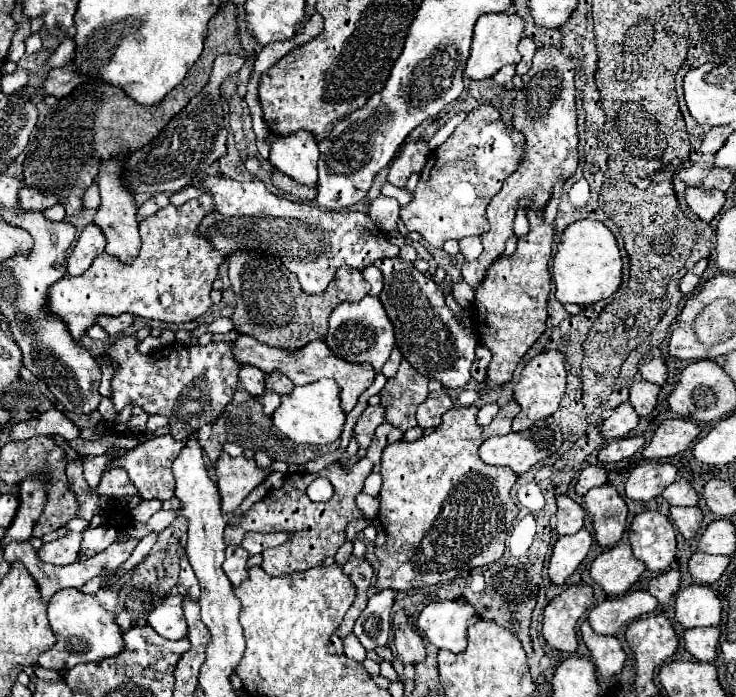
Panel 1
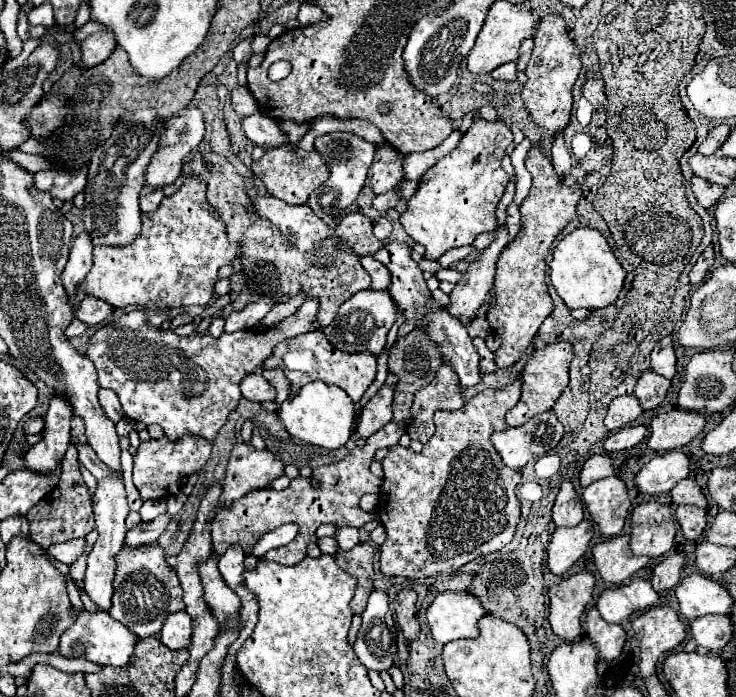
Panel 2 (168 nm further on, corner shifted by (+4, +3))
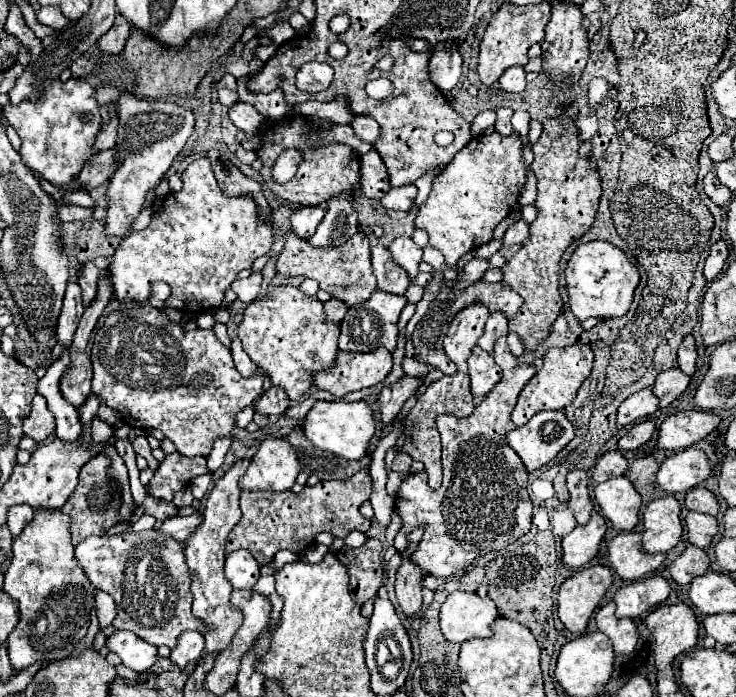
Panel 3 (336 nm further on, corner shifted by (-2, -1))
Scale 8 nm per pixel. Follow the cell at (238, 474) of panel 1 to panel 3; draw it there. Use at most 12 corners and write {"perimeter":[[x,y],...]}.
{"perimeter":[[264,440],[242,490],[286,492],[300,464],[292,446]]}

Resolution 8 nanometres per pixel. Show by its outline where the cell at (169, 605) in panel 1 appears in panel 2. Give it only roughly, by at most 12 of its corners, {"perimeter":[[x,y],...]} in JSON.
{"perimeter":[[186,612],[170,614],[160,640],[170,650],[190,646],[192,622]]}

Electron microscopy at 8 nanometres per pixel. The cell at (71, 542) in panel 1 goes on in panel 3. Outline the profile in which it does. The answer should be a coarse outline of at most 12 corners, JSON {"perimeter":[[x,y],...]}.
{"perimeter":[[158,530],[90,536],[76,562],[152,646],[192,614],[180,542]]}

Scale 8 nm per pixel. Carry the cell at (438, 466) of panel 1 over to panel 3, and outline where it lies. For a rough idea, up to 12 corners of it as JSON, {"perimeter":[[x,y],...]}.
{"perimeter":[[516,366],[470,416],[444,414],[444,482],[394,504],[404,554],[454,576],[530,530],[528,472],[506,444],[536,370]]}

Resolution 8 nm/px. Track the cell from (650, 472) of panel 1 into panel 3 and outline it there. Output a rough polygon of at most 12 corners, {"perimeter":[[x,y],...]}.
{"perimeter":[[700,448],[666,458],[656,474],[668,494],[688,492],[710,476]]}

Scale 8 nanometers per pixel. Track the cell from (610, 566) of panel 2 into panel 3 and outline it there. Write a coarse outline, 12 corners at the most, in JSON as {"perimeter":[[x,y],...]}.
{"perimeter":[[640,532],[608,542],[608,566],[628,582],[666,554],[646,554]]}

